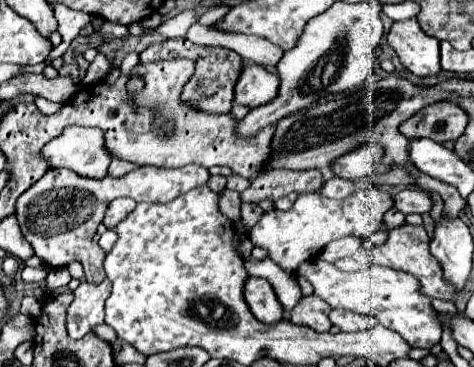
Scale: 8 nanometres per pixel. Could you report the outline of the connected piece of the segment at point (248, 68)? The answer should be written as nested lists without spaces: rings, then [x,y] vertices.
[[[247,61],[243,65],[243,75],[235,85],[235,103],[249,109],[271,103],[279,93],[279,75],[267,71],[265,67]]]

